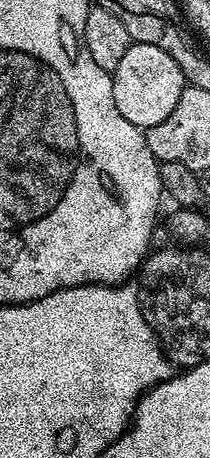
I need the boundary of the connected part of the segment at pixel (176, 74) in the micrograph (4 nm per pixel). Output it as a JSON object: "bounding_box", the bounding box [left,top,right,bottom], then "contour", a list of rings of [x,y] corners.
{"bounding_box":[112,42,187,129],"contour":[[[130,42],[127,53],[123,53],[123,58],[119,60],[119,65],[112,71],[113,77],[113,96],[115,105],[119,113],[131,125],[147,129],[151,125],[159,125],[175,109],[179,97],[187,86],[185,74],[175,65],[175,57],[171,53],[163,53],[155,45],[146,43]]]}

